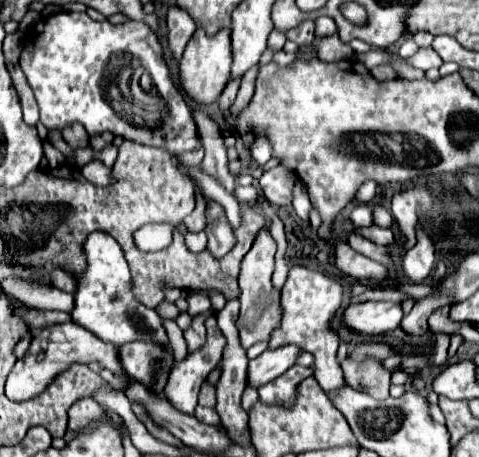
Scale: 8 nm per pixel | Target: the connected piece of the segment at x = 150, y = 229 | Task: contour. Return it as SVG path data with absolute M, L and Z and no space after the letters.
M151 223L145 224L133 234L133 240L139 250L153 252L153 250L163 250L171 244L175 228L173 224L168 223Z

